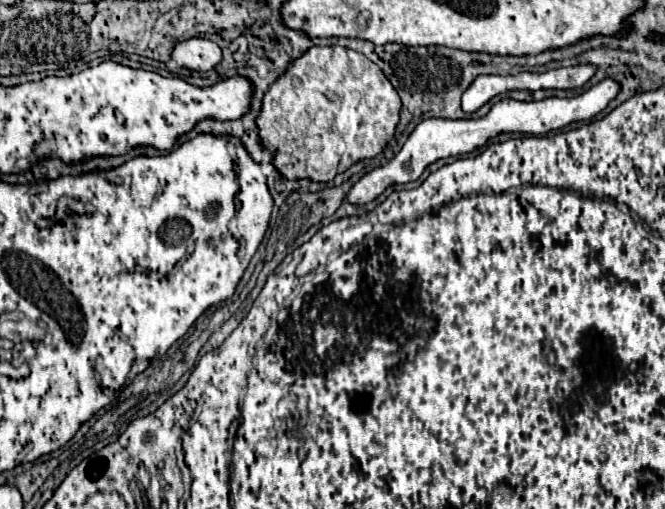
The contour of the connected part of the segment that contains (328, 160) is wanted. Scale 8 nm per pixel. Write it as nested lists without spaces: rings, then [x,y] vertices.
[[[312,47],[296,59],[288,71],[270,85],[264,95],[262,113],[256,119],[264,149],[272,155],[272,165],[288,179],[308,177],[312,181],[332,181],[352,163],[378,155],[394,137],[400,113],[400,97],[384,73],[366,57],[344,47]]]

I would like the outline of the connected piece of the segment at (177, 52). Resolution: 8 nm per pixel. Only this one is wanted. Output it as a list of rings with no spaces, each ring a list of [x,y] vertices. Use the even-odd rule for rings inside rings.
[[[188,39],[174,47],[172,59],[192,71],[210,71],[218,65],[218,49],[210,39]]]

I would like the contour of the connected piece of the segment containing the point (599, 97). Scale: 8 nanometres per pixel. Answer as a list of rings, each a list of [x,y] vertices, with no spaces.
[[[602,79],[598,85],[590,87],[588,91],[574,95],[574,97],[544,97],[540,101],[516,101],[516,99],[500,99],[498,103],[492,105],[488,115],[480,119],[426,119],[416,125],[416,129],[410,133],[408,141],[404,147],[396,153],[396,157],[382,167],[376,167],[362,175],[352,189],[346,195],[348,203],[354,205],[364,205],[374,201],[386,187],[396,185],[396,183],[408,183],[416,181],[422,171],[446,157],[456,157],[456,155],[466,155],[472,153],[474,149],[486,145],[488,139],[496,137],[498,133],[532,133],[532,135],[542,135],[554,129],[562,129],[574,121],[584,121],[608,107],[608,103],[620,93],[620,83],[614,79]]]

